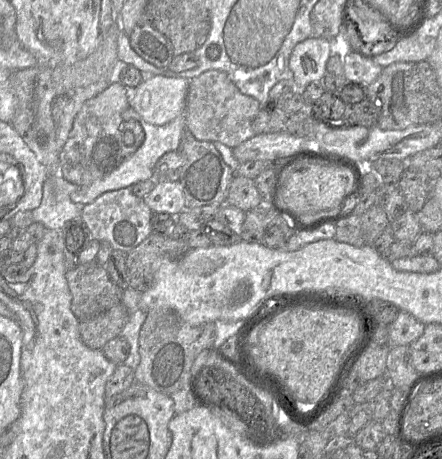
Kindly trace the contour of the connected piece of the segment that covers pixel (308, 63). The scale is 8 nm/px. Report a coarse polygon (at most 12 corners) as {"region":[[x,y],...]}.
{"region":[[311,36],[297,44],[289,67],[298,89],[322,81],[329,40]]}

